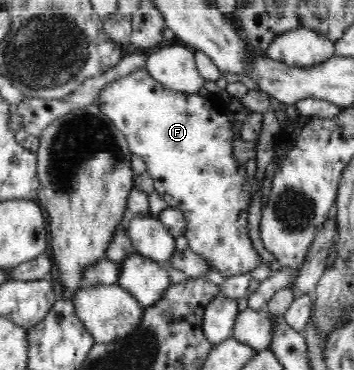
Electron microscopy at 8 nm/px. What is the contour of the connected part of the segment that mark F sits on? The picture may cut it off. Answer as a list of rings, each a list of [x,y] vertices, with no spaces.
[[[136,69],[104,86],[93,103],[122,132],[128,149],[146,162],[155,191],[168,203],[168,207],[182,210],[186,218],[185,237],[194,253],[201,255],[211,269],[225,276],[244,274],[260,265],[260,255],[252,247],[246,229],[246,209],[254,183],[250,181],[248,185],[244,181],[244,169],[238,169],[234,163],[232,125],[224,113],[214,109],[212,99],[208,101],[206,96],[200,96],[197,92],[174,91],[152,78],[146,69]]]

